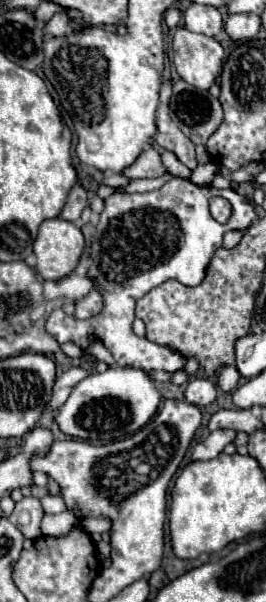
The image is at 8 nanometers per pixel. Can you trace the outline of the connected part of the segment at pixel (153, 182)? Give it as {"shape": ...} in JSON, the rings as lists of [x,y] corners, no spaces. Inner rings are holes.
{"shape":[[[165,173],[157,179],[137,179],[137,181],[131,181],[127,187],[123,187],[127,193],[137,193],[137,191],[153,191],[153,189],[159,189],[165,181],[169,181],[173,175],[171,173]]]}

